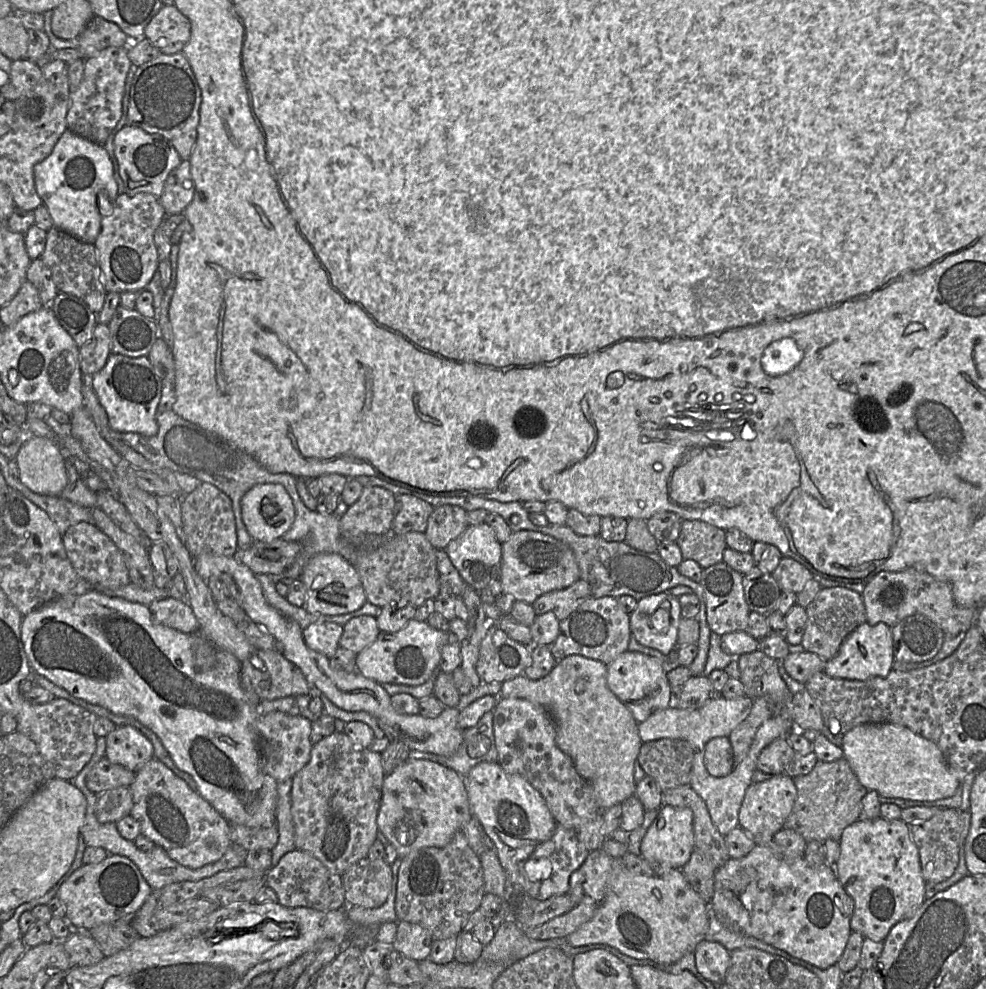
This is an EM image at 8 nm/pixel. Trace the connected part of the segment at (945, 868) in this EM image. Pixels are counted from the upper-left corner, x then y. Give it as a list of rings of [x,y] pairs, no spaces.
[[[945,808],[924,822],[909,825],[911,837],[918,848],[921,873],[926,883],[939,883],[953,875],[959,863],[959,841],[962,823],[958,809]]]

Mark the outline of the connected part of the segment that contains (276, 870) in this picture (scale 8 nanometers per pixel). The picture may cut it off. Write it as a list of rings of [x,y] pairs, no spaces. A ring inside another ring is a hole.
[[[295,849],[286,853],[265,875],[265,882],[275,891],[278,902],[286,907],[307,907],[318,911],[343,909],[346,904],[341,875],[331,872],[310,853]]]

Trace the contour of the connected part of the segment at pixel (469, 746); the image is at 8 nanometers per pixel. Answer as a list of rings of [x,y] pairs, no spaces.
[[[487,711],[478,723],[463,730],[463,741],[458,750],[450,756],[441,756],[421,751],[412,751],[409,758],[427,759],[455,770],[460,775],[481,762],[498,762],[493,730],[494,711]]]

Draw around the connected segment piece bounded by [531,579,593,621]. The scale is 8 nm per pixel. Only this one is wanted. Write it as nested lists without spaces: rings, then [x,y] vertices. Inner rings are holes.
[[[578,579],[564,589],[541,595],[531,605],[536,615],[553,612],[557,619],[561,621],[591,597],[593,596],[589,583],[583,579]]]

